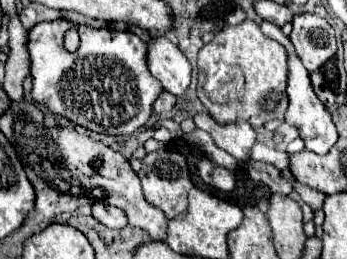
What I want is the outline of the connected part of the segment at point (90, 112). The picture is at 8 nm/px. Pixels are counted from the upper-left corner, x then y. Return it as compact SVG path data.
M66 19L44 21L30 29L28 33L28 51L30 51L30 73L34 79L32 99L36 105L44 105L52 115L66 117L74 125L80 125L94 133L106 135L132 135L134 131L142 129L150 115L152 103L162 93L160 81L152 77L148 71L148 45L130 31L114 31L106 29L92 29L92 27L78 27L80 31L80 47L76 53L70 53L64 47L64 33L72 27Z

